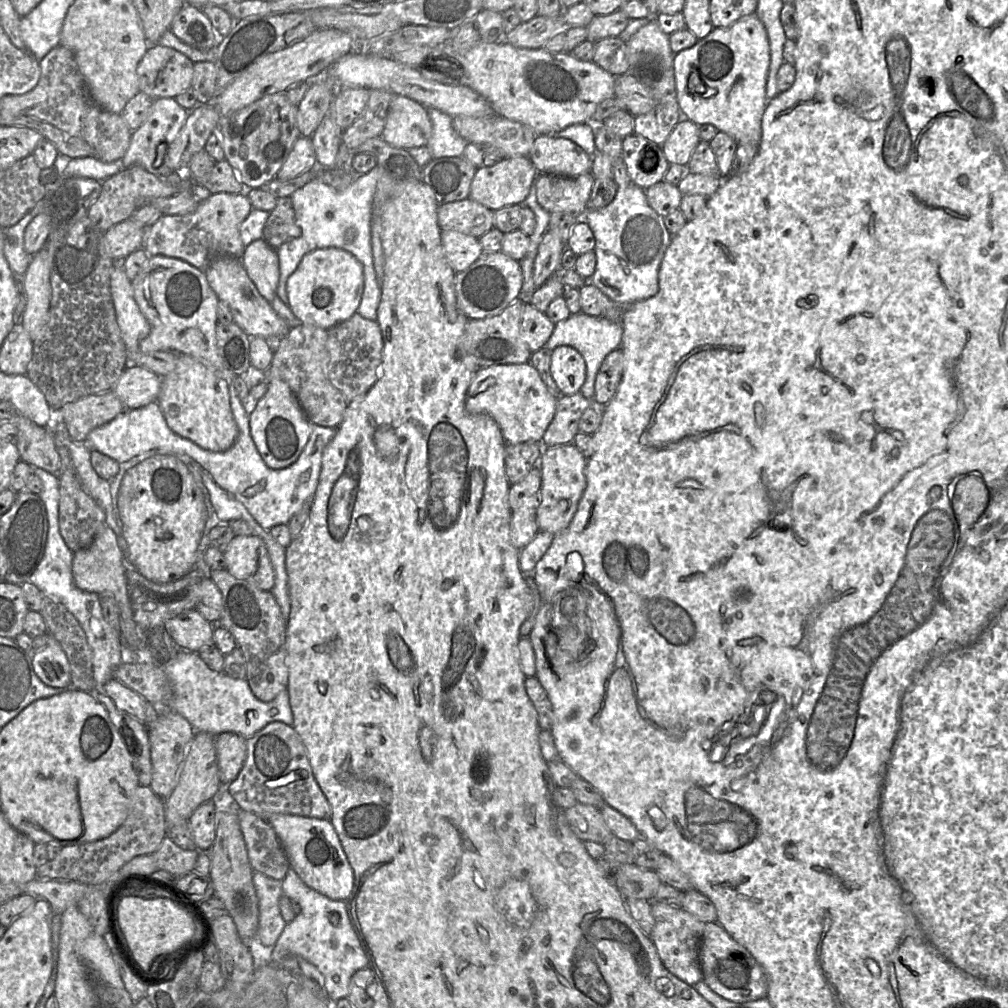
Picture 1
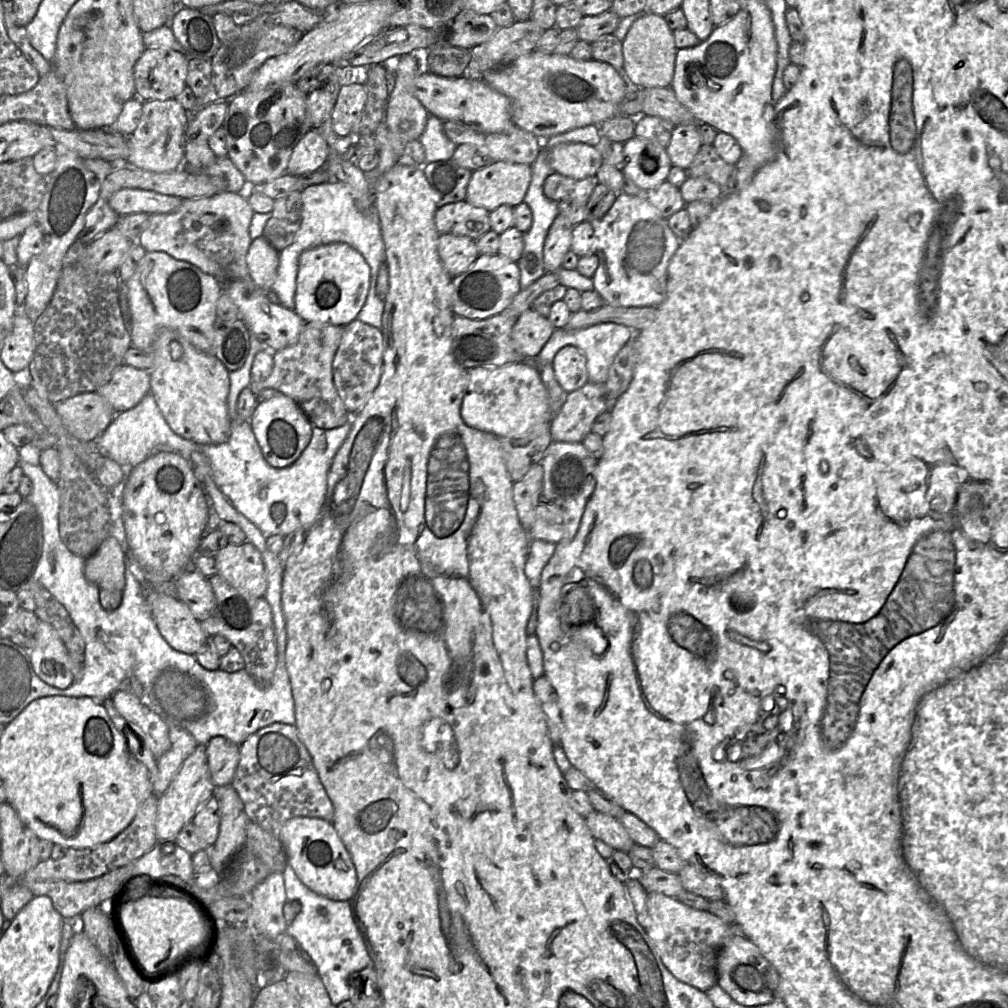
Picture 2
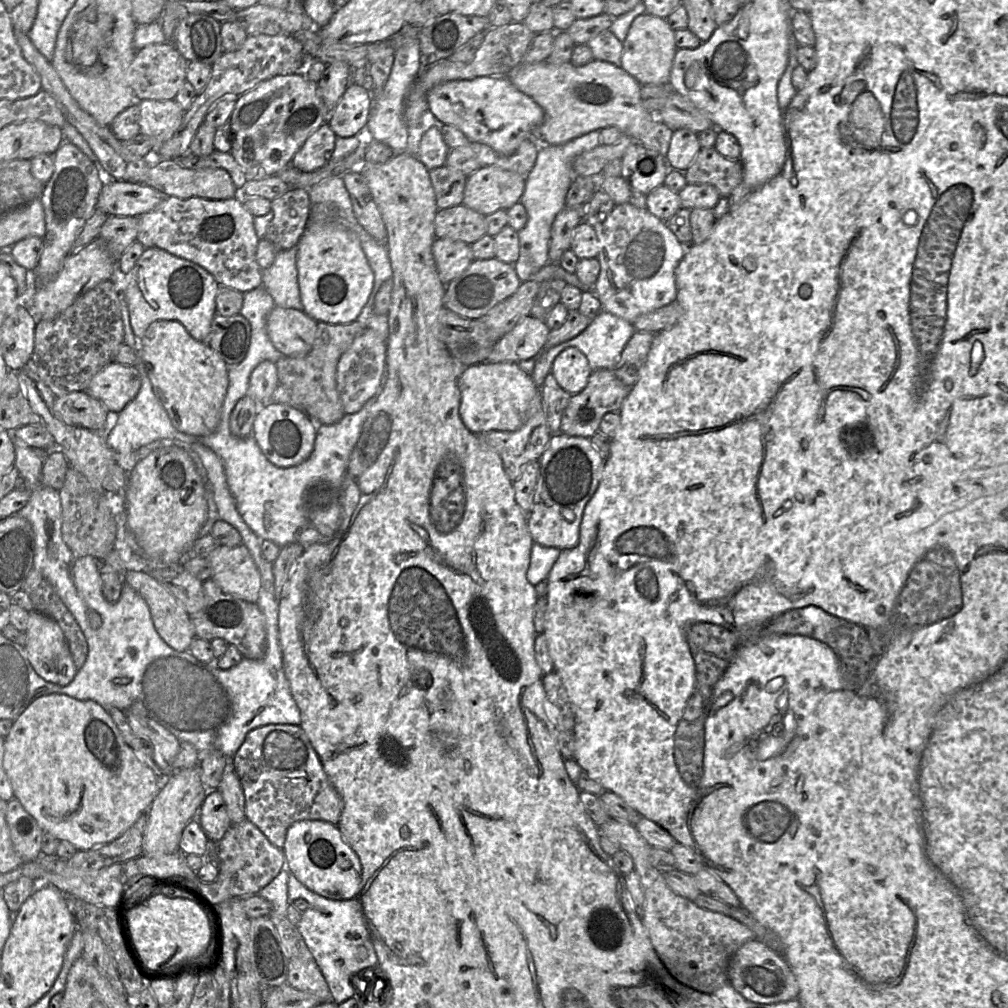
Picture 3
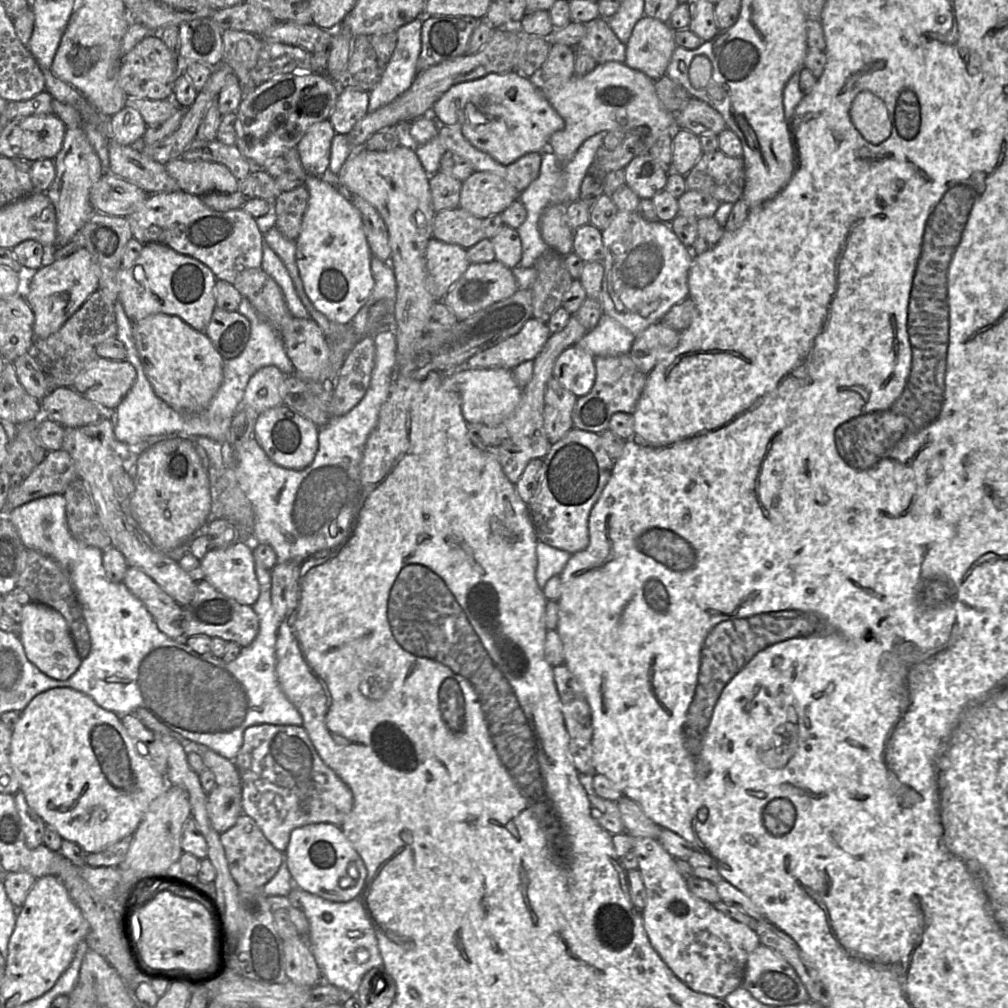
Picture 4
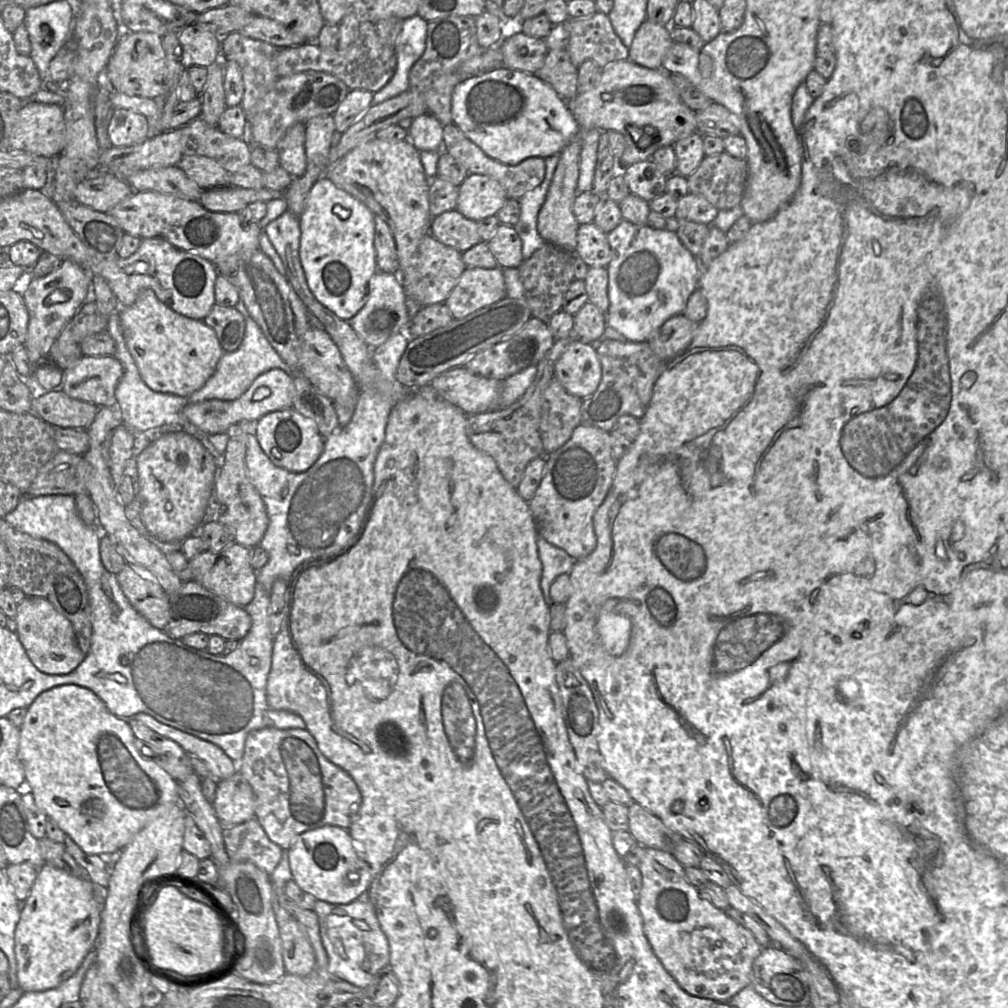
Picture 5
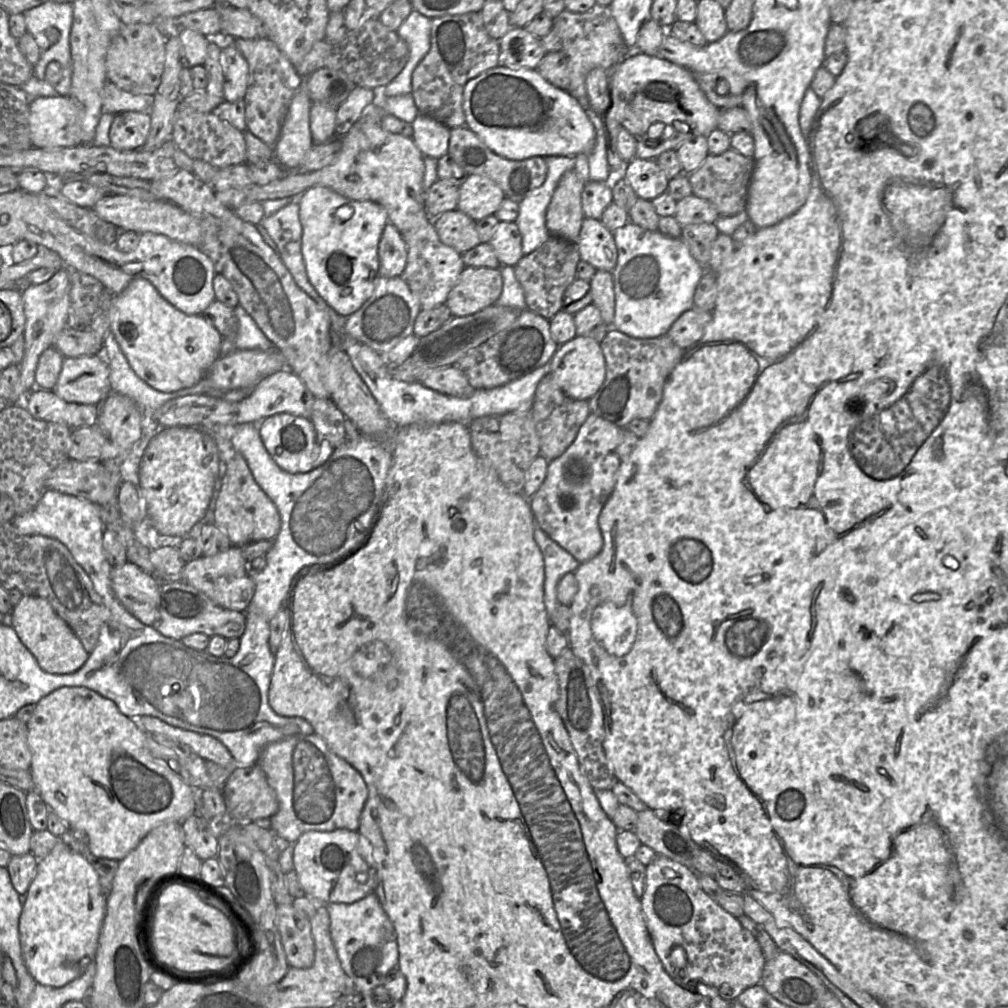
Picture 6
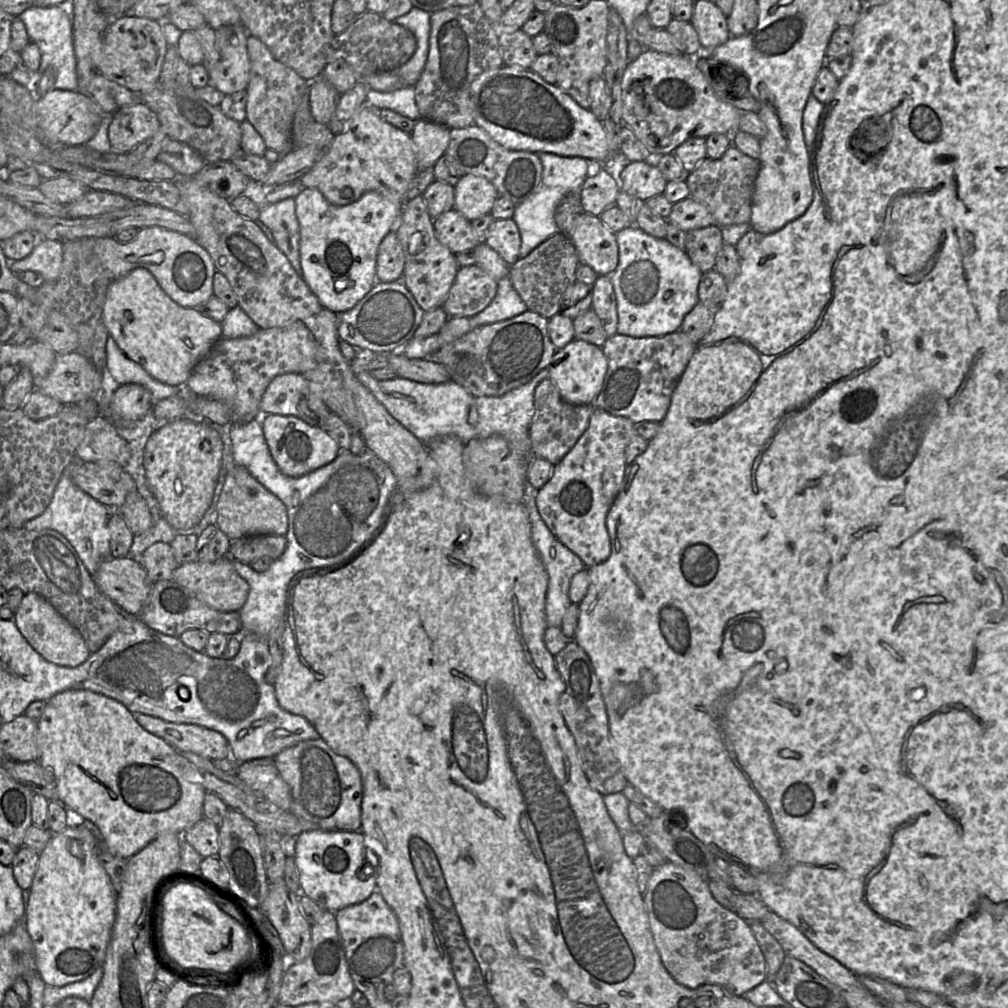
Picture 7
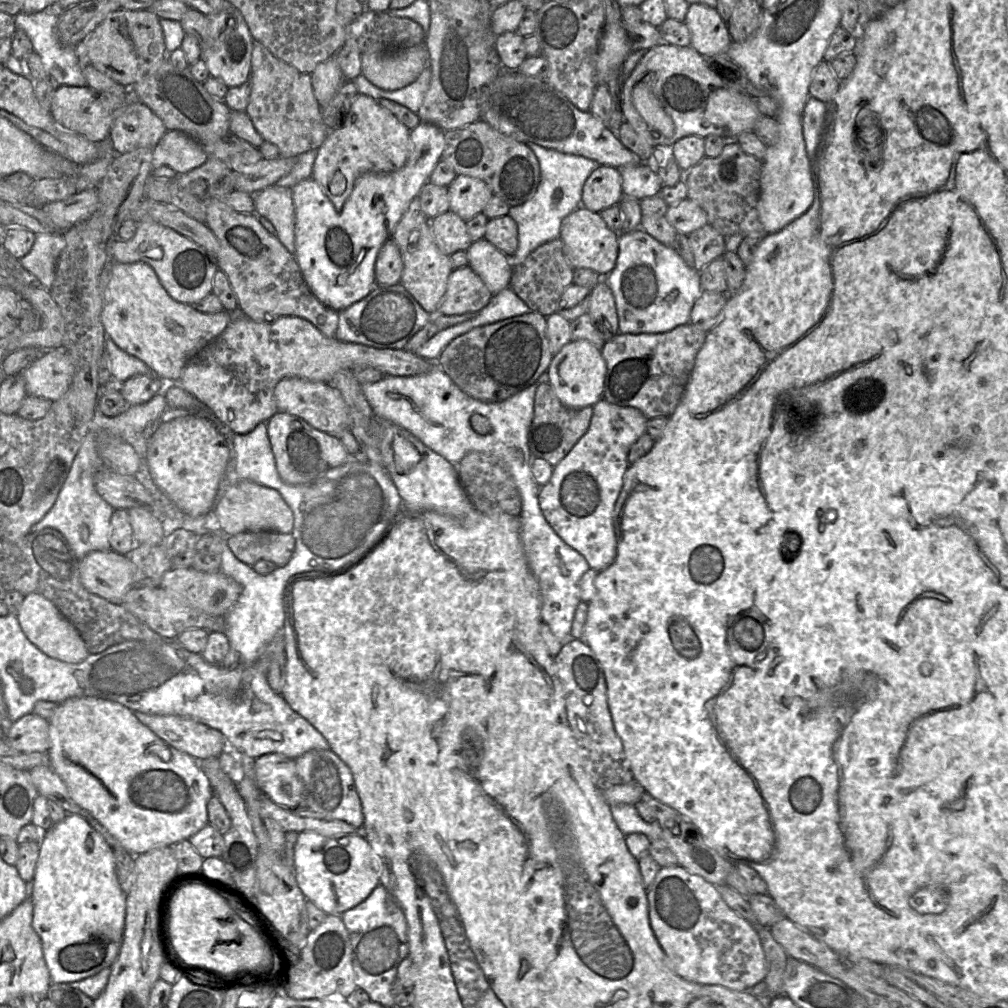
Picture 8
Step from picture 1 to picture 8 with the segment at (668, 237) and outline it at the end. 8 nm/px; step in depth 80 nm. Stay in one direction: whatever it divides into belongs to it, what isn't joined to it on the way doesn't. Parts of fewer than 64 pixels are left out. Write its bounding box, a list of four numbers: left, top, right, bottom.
[603,229,703,334]

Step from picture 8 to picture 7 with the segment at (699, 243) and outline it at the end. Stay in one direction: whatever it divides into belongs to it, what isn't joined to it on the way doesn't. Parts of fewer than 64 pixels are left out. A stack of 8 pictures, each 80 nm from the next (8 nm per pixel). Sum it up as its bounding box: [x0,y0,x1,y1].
[685,225,723,273]

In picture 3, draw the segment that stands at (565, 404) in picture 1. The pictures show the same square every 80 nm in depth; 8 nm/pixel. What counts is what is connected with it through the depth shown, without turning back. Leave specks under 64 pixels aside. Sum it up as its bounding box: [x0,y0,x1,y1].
[560,370,631,439]

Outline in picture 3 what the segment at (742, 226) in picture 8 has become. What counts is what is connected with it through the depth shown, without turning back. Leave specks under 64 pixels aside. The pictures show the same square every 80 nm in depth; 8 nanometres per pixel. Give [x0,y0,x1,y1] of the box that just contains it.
[683,146,743,197]

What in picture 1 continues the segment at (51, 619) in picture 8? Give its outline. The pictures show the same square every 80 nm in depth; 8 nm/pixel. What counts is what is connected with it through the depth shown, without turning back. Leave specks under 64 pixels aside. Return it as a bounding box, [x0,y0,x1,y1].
[32,634,71,689]

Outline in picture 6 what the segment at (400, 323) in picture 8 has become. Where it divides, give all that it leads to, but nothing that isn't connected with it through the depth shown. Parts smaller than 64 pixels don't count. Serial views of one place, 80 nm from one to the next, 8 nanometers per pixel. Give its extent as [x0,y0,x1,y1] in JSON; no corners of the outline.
[345,277,422,353]

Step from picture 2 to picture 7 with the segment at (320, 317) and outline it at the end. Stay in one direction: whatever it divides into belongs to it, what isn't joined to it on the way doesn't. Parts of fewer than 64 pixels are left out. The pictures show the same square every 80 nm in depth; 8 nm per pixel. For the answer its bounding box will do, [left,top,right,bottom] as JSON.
[296,188,403,313]

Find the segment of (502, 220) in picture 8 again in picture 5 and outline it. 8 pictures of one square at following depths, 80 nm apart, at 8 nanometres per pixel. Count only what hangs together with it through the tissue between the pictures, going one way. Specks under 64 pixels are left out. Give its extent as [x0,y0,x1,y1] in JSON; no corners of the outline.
[488,224,524,268]

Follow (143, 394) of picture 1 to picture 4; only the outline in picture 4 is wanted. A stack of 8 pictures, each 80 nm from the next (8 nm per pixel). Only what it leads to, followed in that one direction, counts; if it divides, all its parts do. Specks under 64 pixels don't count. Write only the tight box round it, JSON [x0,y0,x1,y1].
[72,357,135,410]

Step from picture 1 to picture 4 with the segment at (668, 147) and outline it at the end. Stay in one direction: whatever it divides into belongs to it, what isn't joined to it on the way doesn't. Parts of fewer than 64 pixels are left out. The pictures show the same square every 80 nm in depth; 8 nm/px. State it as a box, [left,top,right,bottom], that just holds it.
[670,129,702,176]

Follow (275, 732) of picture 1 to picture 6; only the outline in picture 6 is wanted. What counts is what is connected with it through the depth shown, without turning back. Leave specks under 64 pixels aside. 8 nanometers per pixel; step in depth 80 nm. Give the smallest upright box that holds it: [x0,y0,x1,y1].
[256,734,368,844]

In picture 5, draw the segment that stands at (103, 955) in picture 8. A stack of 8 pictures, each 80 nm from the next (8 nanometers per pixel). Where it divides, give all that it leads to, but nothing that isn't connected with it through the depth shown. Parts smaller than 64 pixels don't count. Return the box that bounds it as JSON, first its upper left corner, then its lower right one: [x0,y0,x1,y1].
[14,863,102,992]

